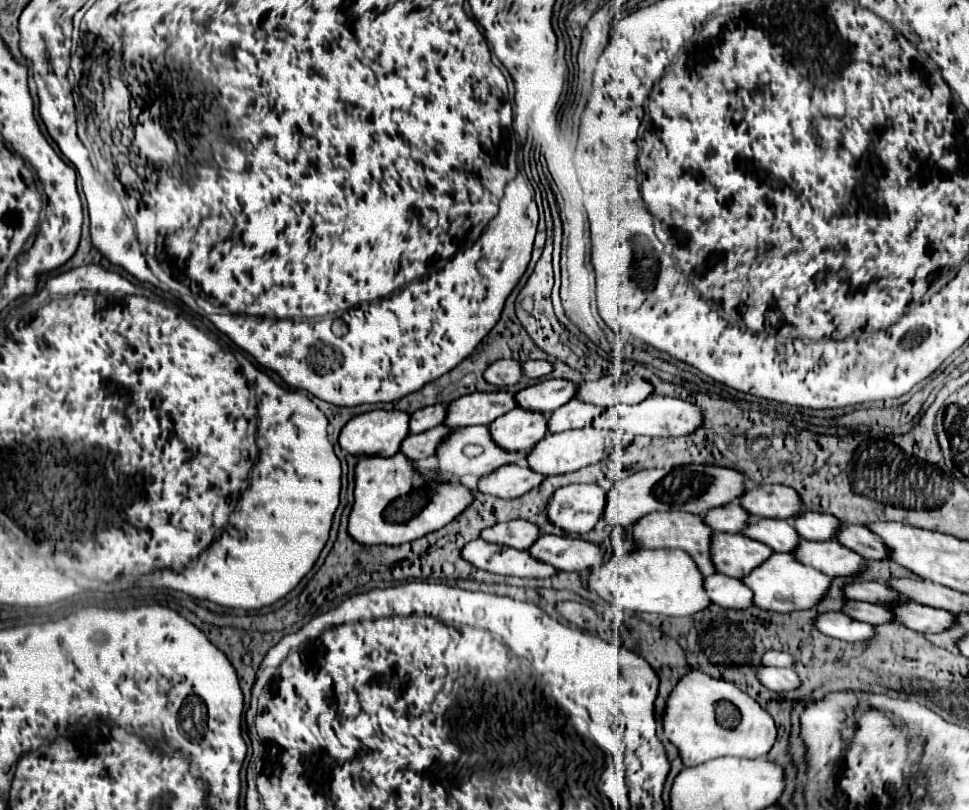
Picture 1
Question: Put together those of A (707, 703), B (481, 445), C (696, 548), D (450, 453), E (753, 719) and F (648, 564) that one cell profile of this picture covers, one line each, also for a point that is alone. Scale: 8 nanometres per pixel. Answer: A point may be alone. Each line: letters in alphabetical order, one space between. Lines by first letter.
A E
B D
C
F

